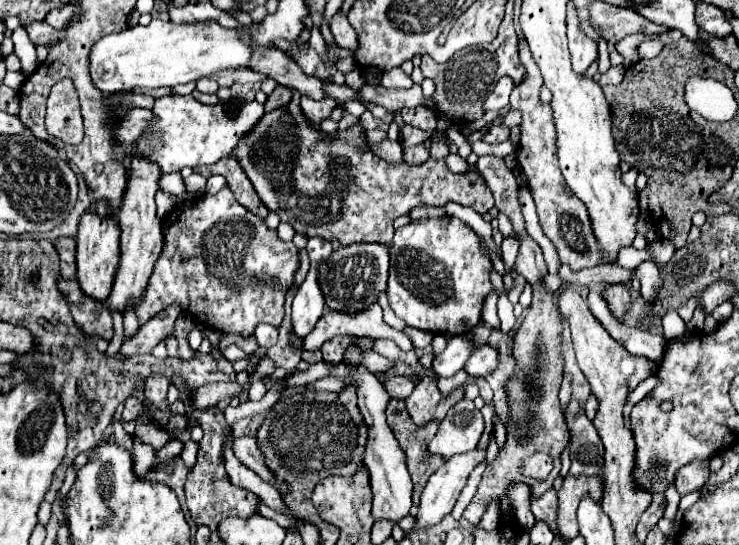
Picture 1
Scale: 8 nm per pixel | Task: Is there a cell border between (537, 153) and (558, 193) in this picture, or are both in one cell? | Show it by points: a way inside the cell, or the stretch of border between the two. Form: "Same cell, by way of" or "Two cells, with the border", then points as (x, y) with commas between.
Same cell, by way of (547, 173)

